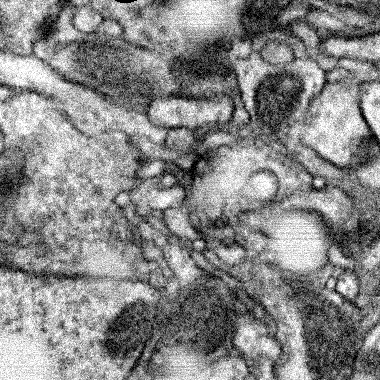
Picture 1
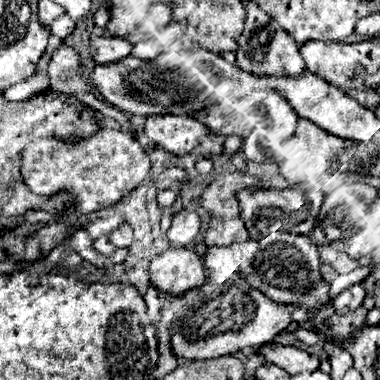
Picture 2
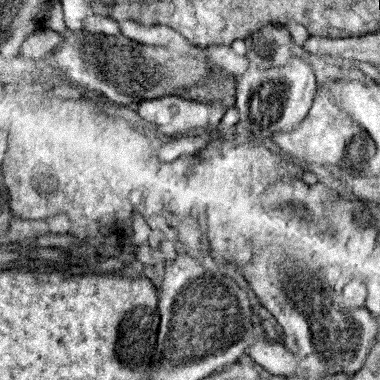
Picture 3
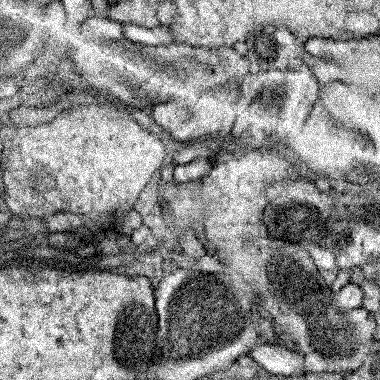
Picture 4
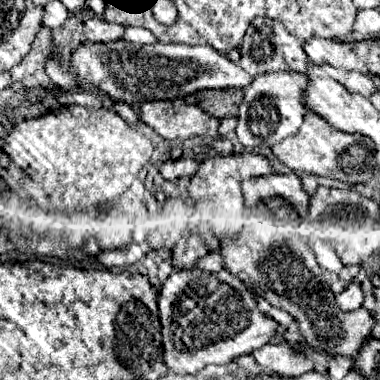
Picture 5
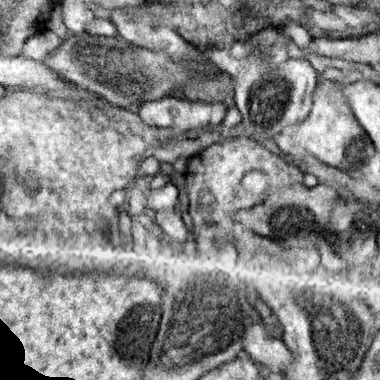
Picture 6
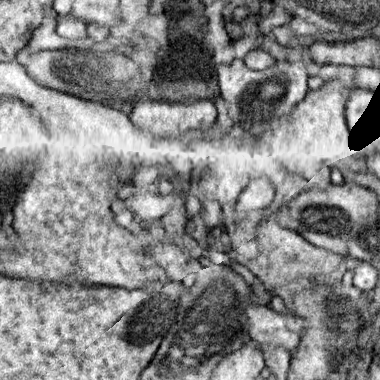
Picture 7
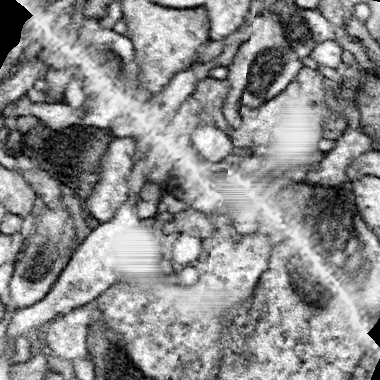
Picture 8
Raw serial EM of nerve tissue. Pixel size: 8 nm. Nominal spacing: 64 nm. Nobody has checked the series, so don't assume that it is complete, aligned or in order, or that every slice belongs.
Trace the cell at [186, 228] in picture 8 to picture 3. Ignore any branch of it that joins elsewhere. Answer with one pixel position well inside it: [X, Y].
[188, 227]

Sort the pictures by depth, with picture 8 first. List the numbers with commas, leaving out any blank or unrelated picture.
8, 7, 1, 6, 3, 4, 5, 2

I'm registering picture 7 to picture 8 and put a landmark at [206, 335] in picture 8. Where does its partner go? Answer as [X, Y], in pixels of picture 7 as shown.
[46, 255]

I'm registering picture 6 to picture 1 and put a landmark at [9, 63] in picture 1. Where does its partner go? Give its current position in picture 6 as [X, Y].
[2, 62]

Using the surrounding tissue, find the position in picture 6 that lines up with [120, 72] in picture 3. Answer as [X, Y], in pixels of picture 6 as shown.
[120, 74]

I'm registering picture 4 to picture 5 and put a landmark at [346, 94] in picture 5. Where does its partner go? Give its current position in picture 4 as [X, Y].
[347, 93]

